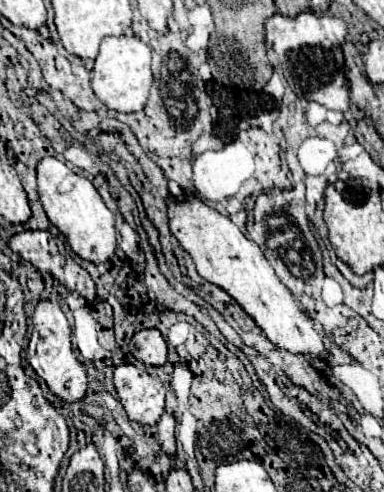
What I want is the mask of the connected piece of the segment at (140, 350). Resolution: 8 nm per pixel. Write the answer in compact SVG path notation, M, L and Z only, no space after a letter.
M145 328L135 332L129 342L129 352L143 364L163 366L167 362L167 344L157 328Z

